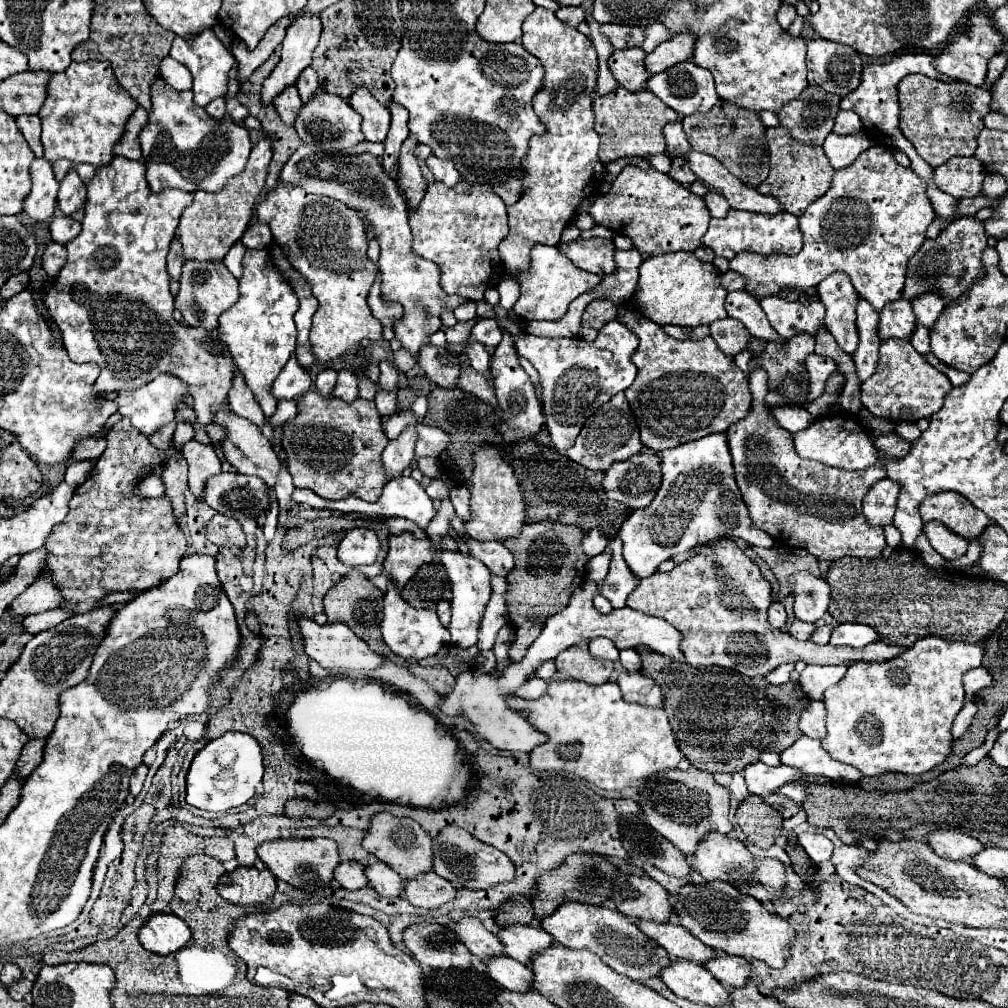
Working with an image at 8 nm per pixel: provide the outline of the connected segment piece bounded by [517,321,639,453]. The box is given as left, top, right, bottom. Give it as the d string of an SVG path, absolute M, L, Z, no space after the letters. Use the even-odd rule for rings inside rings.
M609 321L593 343L585 339L547 339L525 335L517 339L517 353L525 357L539 373L539 385L543 389L543 411L547 417L547 433L551 445L563 453L567 451L583 423L611 397L625 391L637 377L637 367L631 361L639 339L619 321Z

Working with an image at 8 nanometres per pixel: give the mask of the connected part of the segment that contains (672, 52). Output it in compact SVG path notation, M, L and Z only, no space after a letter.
M679 35L679 37L673 37L669 41L665 41L655 51L645 55L645 61L643 61L645 69L651 75L655 75L655 73L661 73L661 71L665 71L667 67L671 67L675 63L691 59L693 41L695 39L691 35Z

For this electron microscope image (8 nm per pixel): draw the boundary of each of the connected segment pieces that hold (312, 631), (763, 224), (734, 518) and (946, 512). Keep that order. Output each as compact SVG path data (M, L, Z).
M299 617L297 619L297 627L299 627L299 633L303 637L305 653L311 659L315 659L321 667L341 669L341 671L357 671L357 669L375 669L383 661L383 657L379 657L377 653L373 653L369 649L369 645L363 639L359 639L345 623L325 623L325 625L317 625L309 617Z
M729 209L727 217L711 219L707 233L701 239L703 245L711 247L715 255L733 259L739 253L759 253L759 255L795 255L803 247L803 237L799 231L799 221L791 213L779 213L779 217L767 217L761 213L747 213Z
M723 433L661 451L657 457L661 459L663 475L659 493L651 505L633 511L619 529L623 557L631 573L639 579L651 577L663 561L721 537L741 539L755 547L773 547L773 539L765 531L759 531L749 517L749 509L735 483L727 437Z
M943 491L925 497L919 505L919 511L923 523L941 521L949 531L969 541L977 539L985 531L985 527L991 525L991 519L983 511L975 509L971 501L953 491Z

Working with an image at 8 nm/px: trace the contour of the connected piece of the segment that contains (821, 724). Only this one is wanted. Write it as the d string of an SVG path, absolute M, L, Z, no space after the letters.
M809 701L809 705L801 713L799 727L801 727L803 735L807 735L811 739L823 739L827 735L823 701Z

